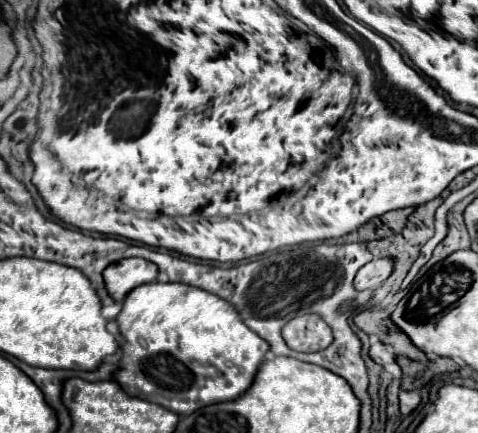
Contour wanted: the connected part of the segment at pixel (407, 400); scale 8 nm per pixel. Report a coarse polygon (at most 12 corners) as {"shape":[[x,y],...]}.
{"shape":[[401,391],[401,413],[409,415],[421,403],[417,391]]}

